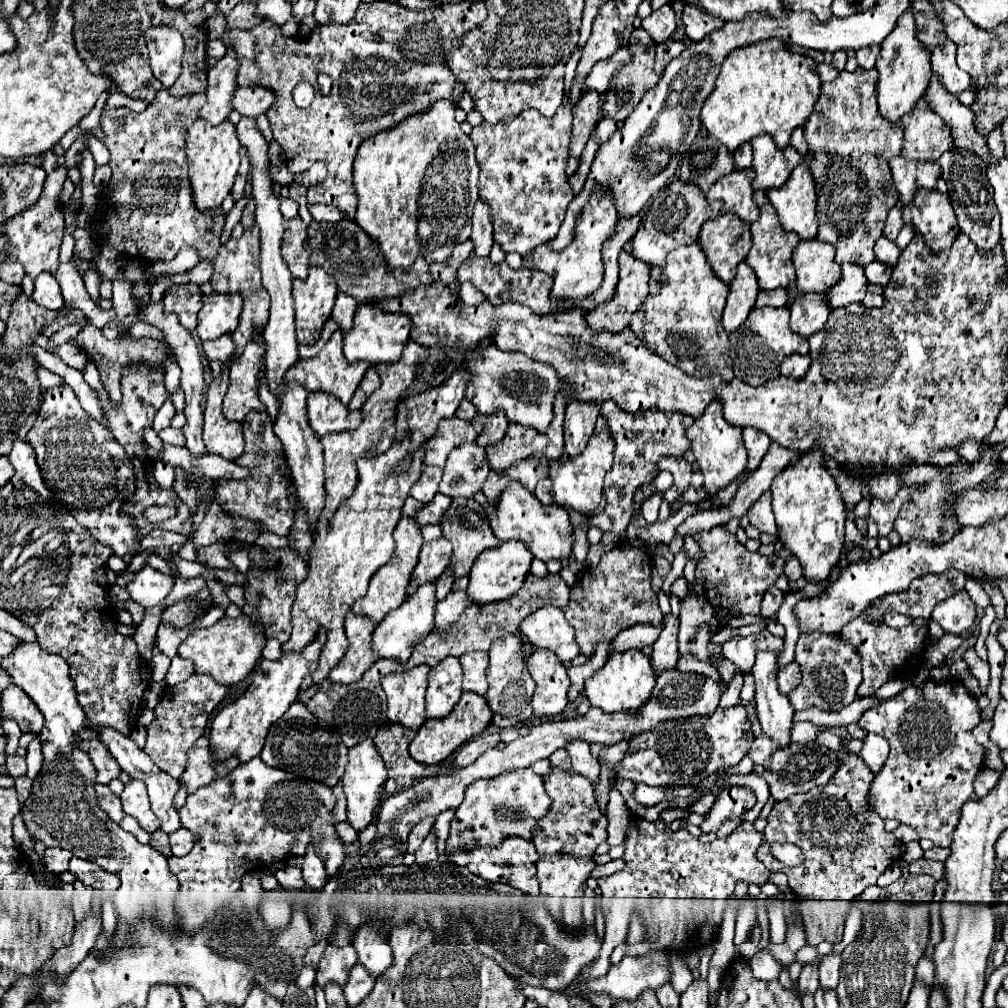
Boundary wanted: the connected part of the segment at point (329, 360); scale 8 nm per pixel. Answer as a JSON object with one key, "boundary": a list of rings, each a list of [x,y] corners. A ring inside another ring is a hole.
{"boundary":[[[335,331],[329,339],[329,343],[319,351],[319,355],[311,357],[311,359],[299,359],[283,377],[283,383],[299,383],[303,385],[307,391],[315,393],[315,391],[323,391],[323,393],[331,393],[335,397],[339,397],[345,405],[351,401],[357,385],[361,383],[365,371],[369,369],[369,363],[363,361],[355,361],[349,363],[343,355],[343,333]]]}

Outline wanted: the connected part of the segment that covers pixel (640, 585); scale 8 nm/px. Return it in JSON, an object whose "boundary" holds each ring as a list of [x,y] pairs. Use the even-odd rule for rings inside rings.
{"boundary":[[[619,543],[611,551],[603,553],[599,565],[587,567],[575,587],[571,587],[571,601],[563,607],[565,619],[575,629],[575,639],[583,655],[591,655],[601,641],[611,641],[621,629],[637,623],[659,625],[663,613],[657,603],[657,595],[651,589],[651,553],[645,547],[633,547]]]}

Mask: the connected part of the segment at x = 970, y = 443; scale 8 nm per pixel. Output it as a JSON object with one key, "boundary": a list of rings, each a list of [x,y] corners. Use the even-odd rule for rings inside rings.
{"boundary":[[[967,439],[967,443],[959,445],[957,451],[961,451],[963,455],[967,455],[967,463],[975,463],[975,459],[979,459],[979,455],[981,455],[981,449],[983,449],[981,441],[977,441],[977,439]]]}

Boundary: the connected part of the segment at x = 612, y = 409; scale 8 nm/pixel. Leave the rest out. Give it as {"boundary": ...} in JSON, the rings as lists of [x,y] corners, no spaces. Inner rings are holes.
{"boundary":[[[605,401],[601,405],[601,413],[609,419],[609,433],[615,439],[615,463],[611,471],[605,475],[605,495],[607,505],[601,515],[595,515],[591,523],[603,531],[609,531],[617,539],[625,539],[627,525],[633,515],[633,493],[637,487],[647,485],[655,477],[655,465],[663,455],[681,457],[689,449],[689,439],[685,429],[691,423],[689,415],[681,413],[663,413],[663,411],[639,411],[639,415],[631,415],[619,411],[613,401]],[[649,445],[653,447],[647,447]]]}

